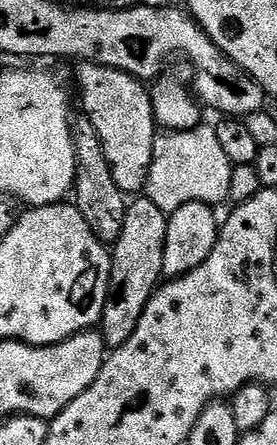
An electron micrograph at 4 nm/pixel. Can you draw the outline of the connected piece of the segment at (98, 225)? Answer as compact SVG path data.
M86 118L76 119L71 137L75 143L73 203L81 210L85 222L89 222L89 230L93 230L96 238L108 246L114 245L125 222L128 201L117 186L117 182L113 182L113 174L109 174L109 162L105 162L105 150L101 146L101 138L97 138L97 130L93 130L91 121Z

